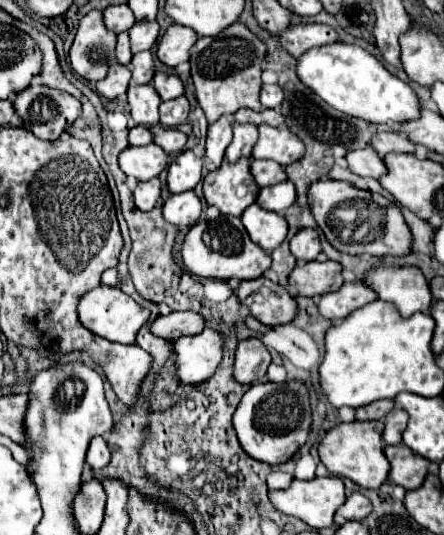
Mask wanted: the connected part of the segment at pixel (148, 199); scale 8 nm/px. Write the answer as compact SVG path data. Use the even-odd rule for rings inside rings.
M152 178L148 182L138 182L138 186L134 190L134 202L142 212L152 210L154 204L158 202L158 198L160 198L160 180L158 178Z

